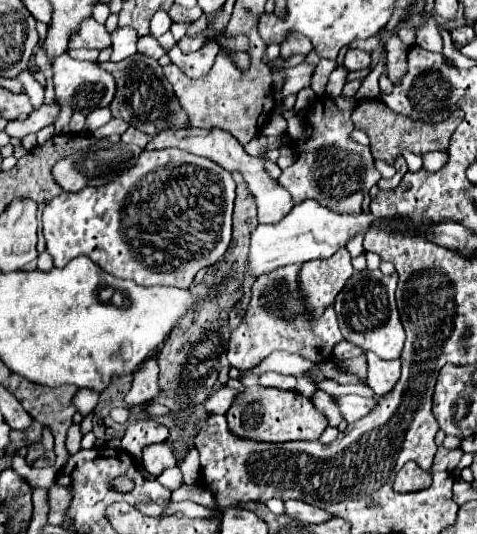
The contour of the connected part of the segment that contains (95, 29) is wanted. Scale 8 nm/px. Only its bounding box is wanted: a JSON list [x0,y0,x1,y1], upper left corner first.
[70,17,112,51]

